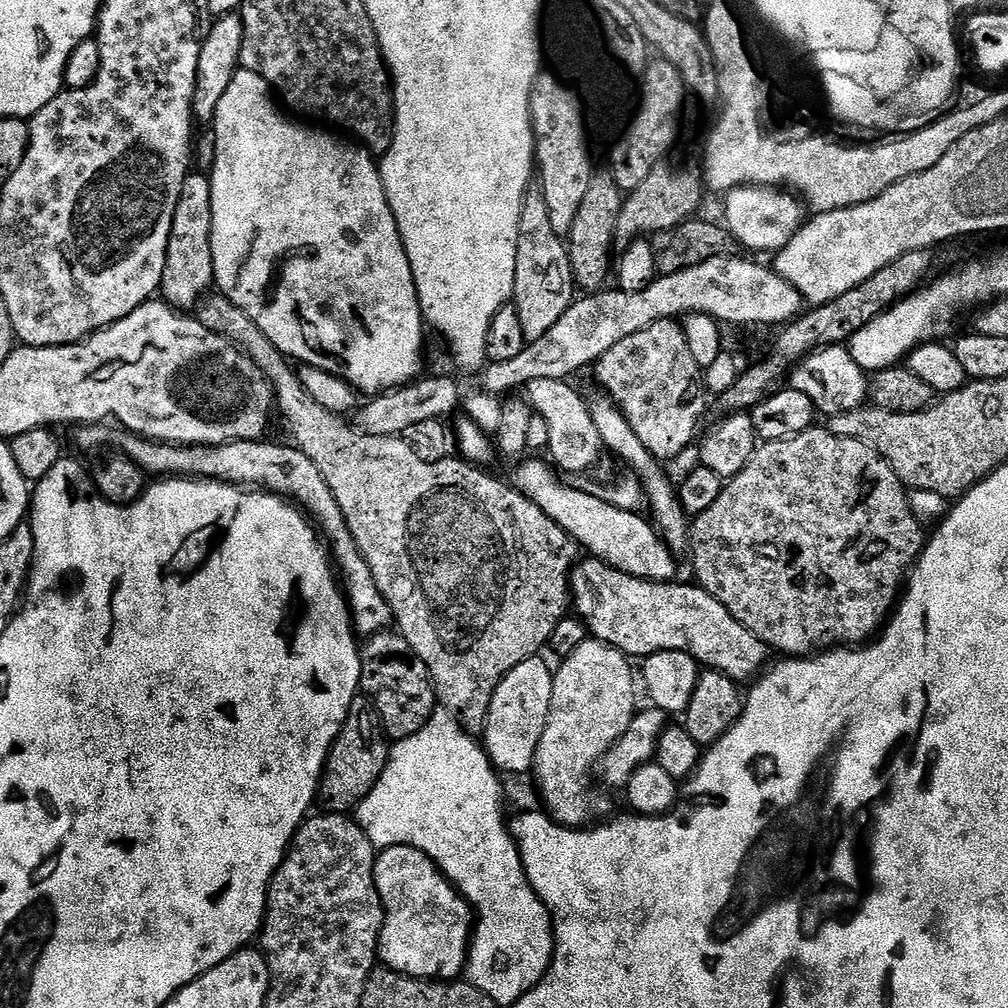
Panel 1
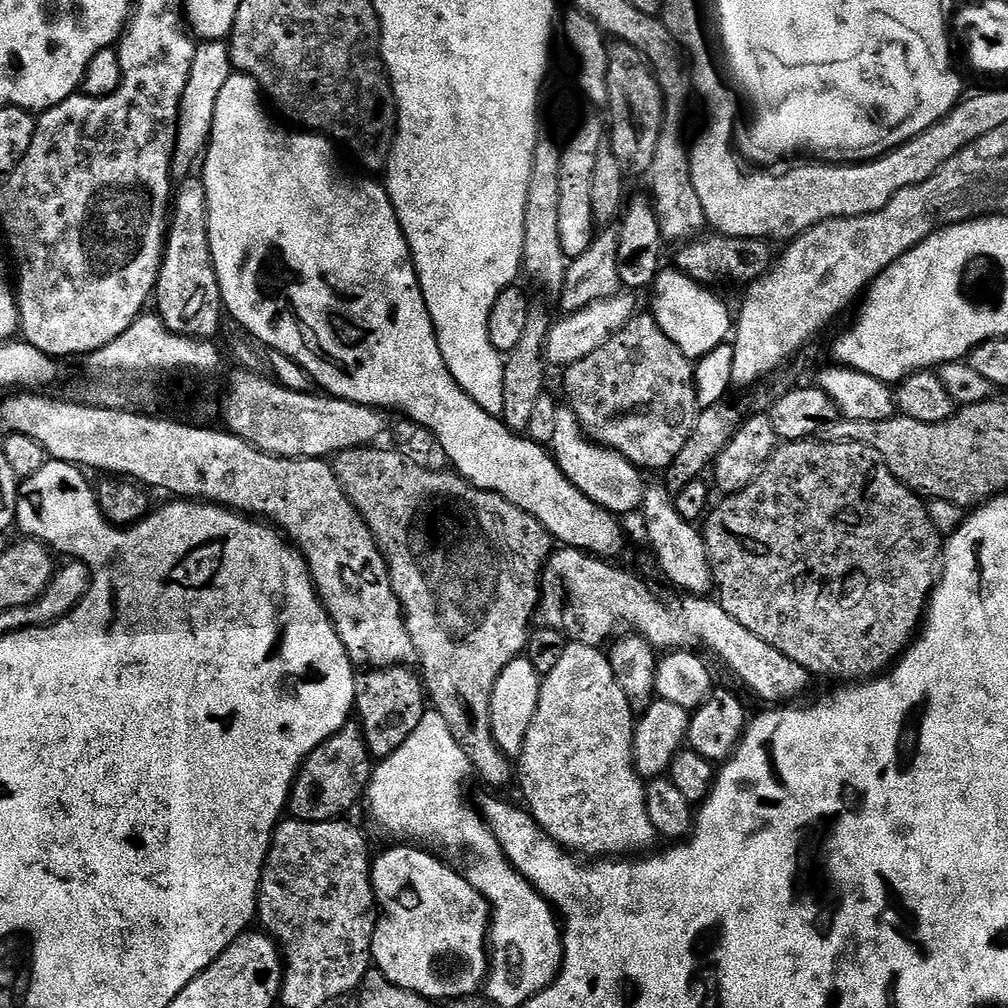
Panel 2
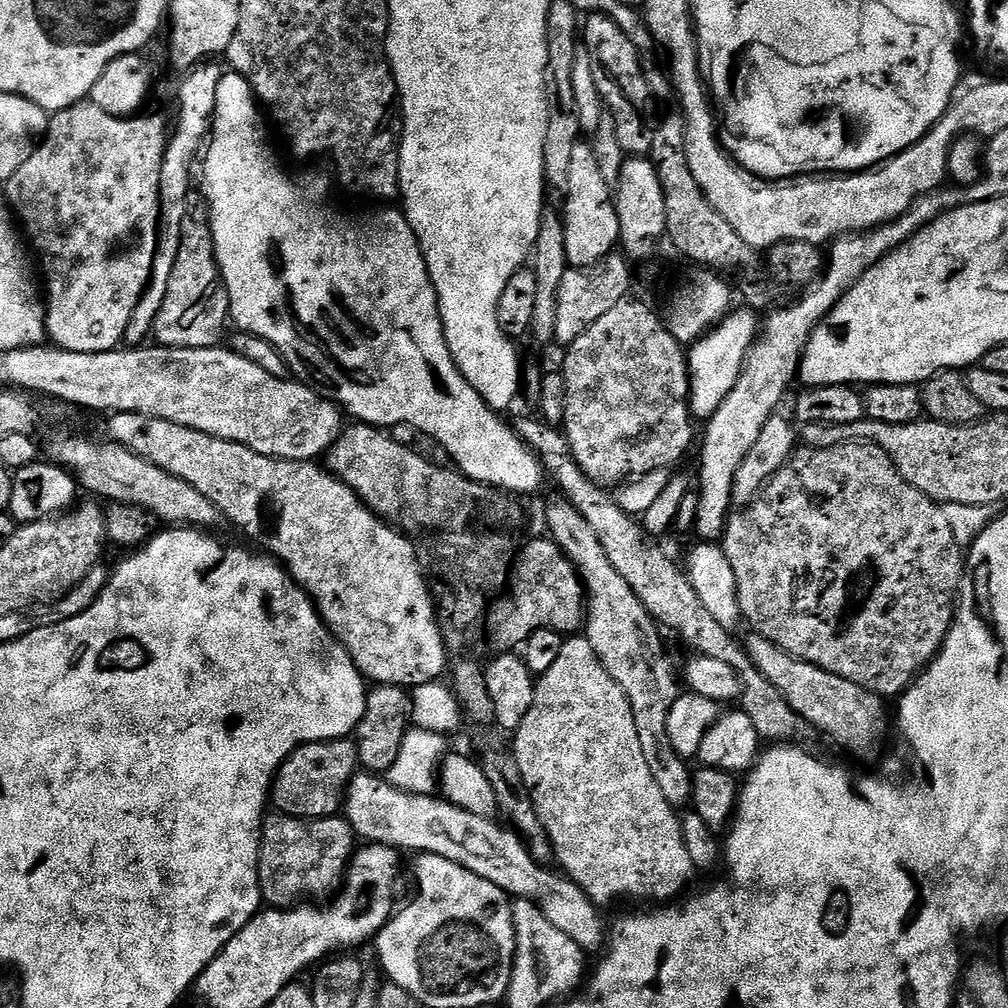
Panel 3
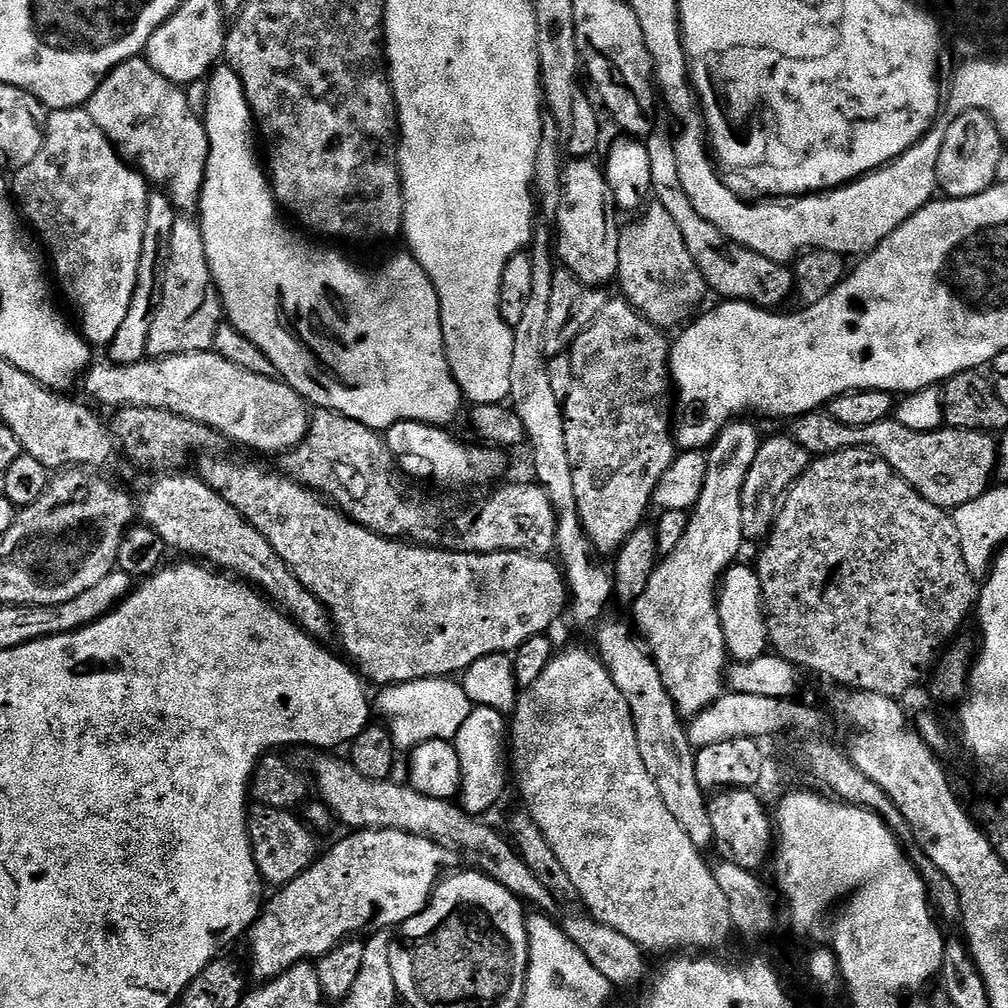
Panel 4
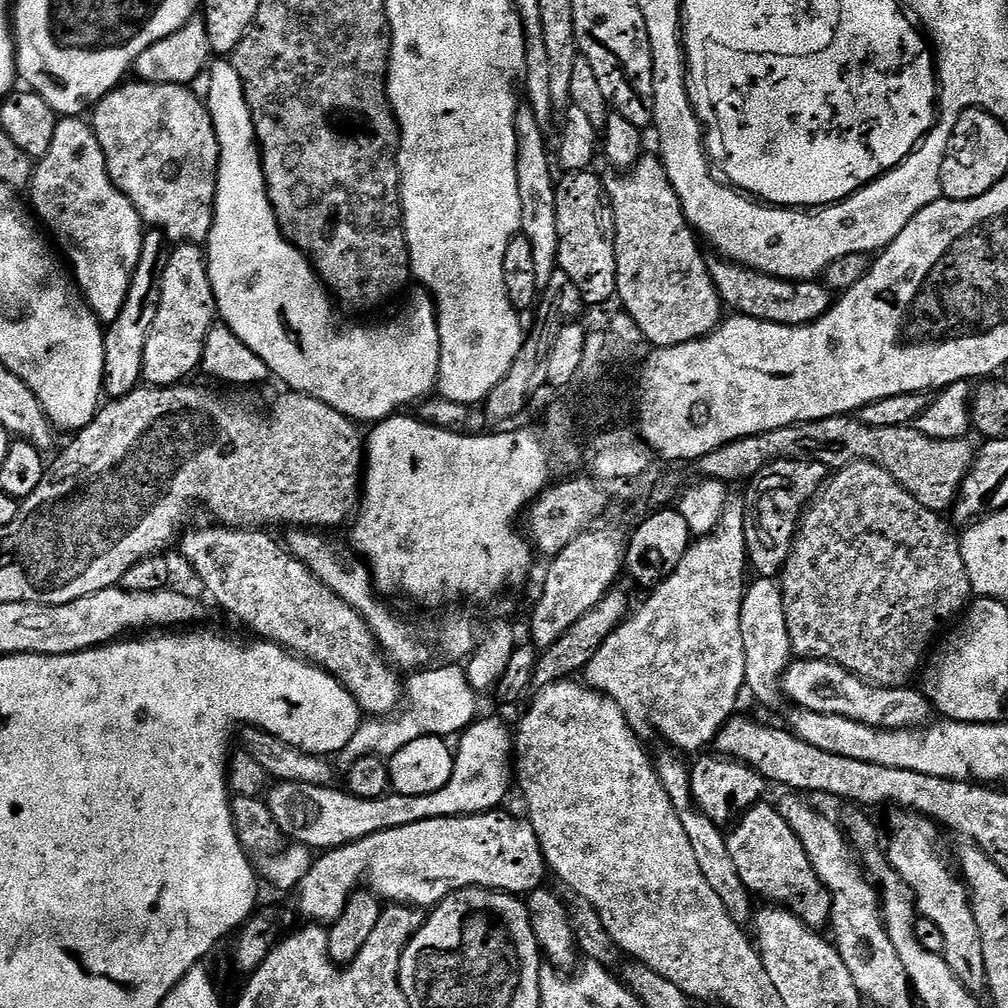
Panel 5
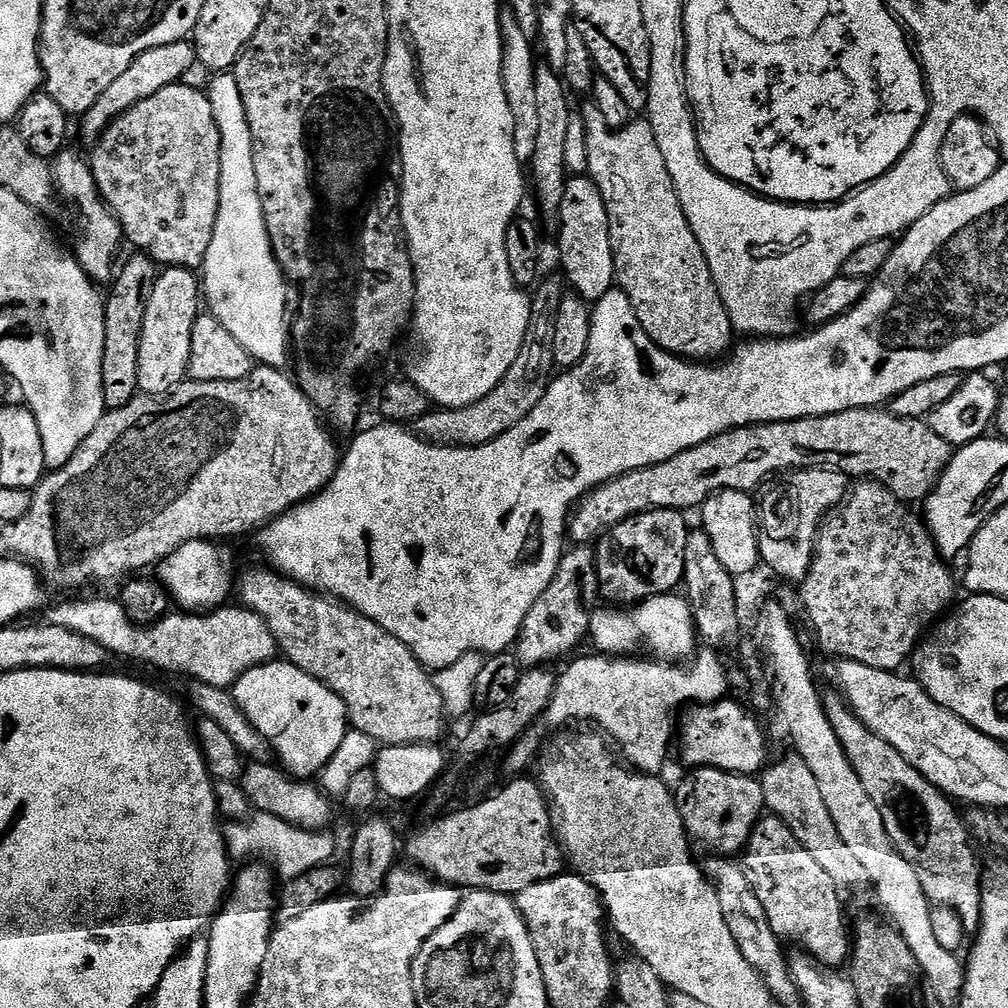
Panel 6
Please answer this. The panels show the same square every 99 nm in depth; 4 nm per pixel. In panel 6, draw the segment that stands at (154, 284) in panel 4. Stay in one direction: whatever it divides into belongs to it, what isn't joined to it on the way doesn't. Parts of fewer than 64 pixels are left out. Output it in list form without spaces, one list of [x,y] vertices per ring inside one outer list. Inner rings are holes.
[[[132,254],[115,273],[112,293],[104,300],[106,342],[102,350],[102,394],[104,407],[111,410],[129,404],[140,392],[138,386],[138,342],[142,338],[142,321],[146,319],[146,302],[158,275],[156,261],[143,254]]]

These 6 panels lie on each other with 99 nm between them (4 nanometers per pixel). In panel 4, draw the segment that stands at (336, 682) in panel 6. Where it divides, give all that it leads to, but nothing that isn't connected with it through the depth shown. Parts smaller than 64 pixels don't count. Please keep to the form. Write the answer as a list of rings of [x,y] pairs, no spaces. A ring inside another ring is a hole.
[[[184,474],[157,475],[160,477],[145,490],[144,497],[139,497],[139,519],[155,530],[169,549],[177,548],[188,555],[185,557],[195,558],[221,573],[251,584],[309,636],[331,637],[334,625],[328,607],[318,602],[318,598],[294,578],[290,566],[278,558],[278,550],[274,550],[274,546],[270,546],[270,542],[266,542],[266,538],[262,538],[262,534],[254,530],[230,502],[226,502],[226,498],[222,498],[222,494],[210,490],[199,475],[180,475]]]

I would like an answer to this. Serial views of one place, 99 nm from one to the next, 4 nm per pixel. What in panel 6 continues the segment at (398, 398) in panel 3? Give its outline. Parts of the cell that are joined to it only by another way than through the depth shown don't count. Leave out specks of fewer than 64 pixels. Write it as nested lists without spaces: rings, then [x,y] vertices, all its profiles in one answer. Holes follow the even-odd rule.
[[[216,74],[209,79],[206,95],[220,131],[220,197],[218,218],[214,222],[214,238],[210,238],[210,250],[206,250],[202,269],[202,296],[210,315],[218,318],[218,322],[222,322],[222,326],[226,326],[226,330],[230,330],[230,334],[234,334],[234,338],[242,342],[253,361],[269,368],[284,370],[290,364],[290,285],[284,269],[276,260],[264,221],[258,182],[254,178],[252,135],[246,106],[242,106],[242,90],[238,90],[235,75]]]

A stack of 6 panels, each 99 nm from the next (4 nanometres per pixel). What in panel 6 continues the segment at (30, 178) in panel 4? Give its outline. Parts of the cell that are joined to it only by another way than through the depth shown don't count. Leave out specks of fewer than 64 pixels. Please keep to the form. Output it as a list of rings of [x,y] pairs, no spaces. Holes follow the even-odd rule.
[[[72,146],[65,147],[63,152],[58,153],[51,161],[51,166],[56,191],[65,201],[68,199],[80,215],[80,229],[76,232],[76,248],[74,247],[76,261],[97,285],[107,285],[117,271],[116,255],[119,254],[120,244],[124,240],[124,231],[120,228],[118,218],[108,208],[108,203],[98,190],[91,163],[85,157],[83,160]]]

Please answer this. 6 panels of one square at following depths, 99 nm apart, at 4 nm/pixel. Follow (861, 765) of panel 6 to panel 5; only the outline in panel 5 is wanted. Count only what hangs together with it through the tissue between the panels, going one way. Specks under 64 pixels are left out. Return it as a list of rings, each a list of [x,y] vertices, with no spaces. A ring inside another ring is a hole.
[[[900,808],[891,809],[888,816],[890,826],[890,844],[886,846],[886,860],[889,867],[903,878],[909,889],[912,891],[917,915],[925,920],[930,920],[938,926],[942,932],[944,948],[941,955],[950,970],[953,970],[968,992],[981,995],[987,989],[985,978],[985,959],[983,957],[982,938],[978,931],[978,922],[975,921],[972,910],[970,893],[963,879],[957,874],[955,869],[950,870],[950,866],[942,854],[940,846],[939,827],[937,823],[928,816],[913,810],[903,810]]]

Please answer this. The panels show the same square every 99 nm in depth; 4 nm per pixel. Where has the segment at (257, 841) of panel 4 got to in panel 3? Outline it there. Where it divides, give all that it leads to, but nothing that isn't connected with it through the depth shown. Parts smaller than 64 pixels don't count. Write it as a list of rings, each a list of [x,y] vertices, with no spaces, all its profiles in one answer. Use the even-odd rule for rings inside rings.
[[[272,814],[260,830],[258,878],[260,895],[268,908],[294,908],[303,896],[328,896],[339,893],[354,853],[358,848],[355,830],[343,815],[323,820],[299,820]]]

